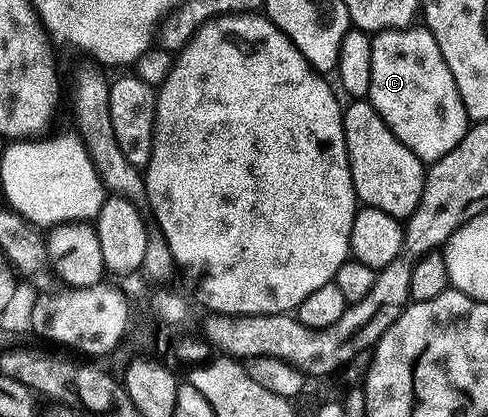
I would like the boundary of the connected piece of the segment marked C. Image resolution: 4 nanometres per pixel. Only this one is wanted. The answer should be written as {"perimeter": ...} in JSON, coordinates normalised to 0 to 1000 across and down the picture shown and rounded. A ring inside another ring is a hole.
{"perimeter":[[[848,60],[820,74],[775,74],[762,86],[760,108],[760,204],[754,240],[785,281],[785,290],[859,376],[863,388],[883,396],[900,376],[924,367],[941,338],[961,317],[965,288],[957,261],[949,261],[949,233],[941,233],[941,213],[932,213],[932,185],[924,185],[924,165],[916,165],[916,146],[908,146],[908,127],[900,127],[900,108],[891,108],[891,89],[869,62]]]}

